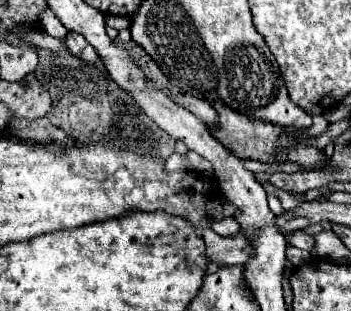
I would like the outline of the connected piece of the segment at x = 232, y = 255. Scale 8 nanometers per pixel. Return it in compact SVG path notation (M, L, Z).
M205 229L203 237L209 261L217 261L221 265L245 265L245 261L249 261L249 241L241 237L241 231L233 237L219 237L213 229Z

